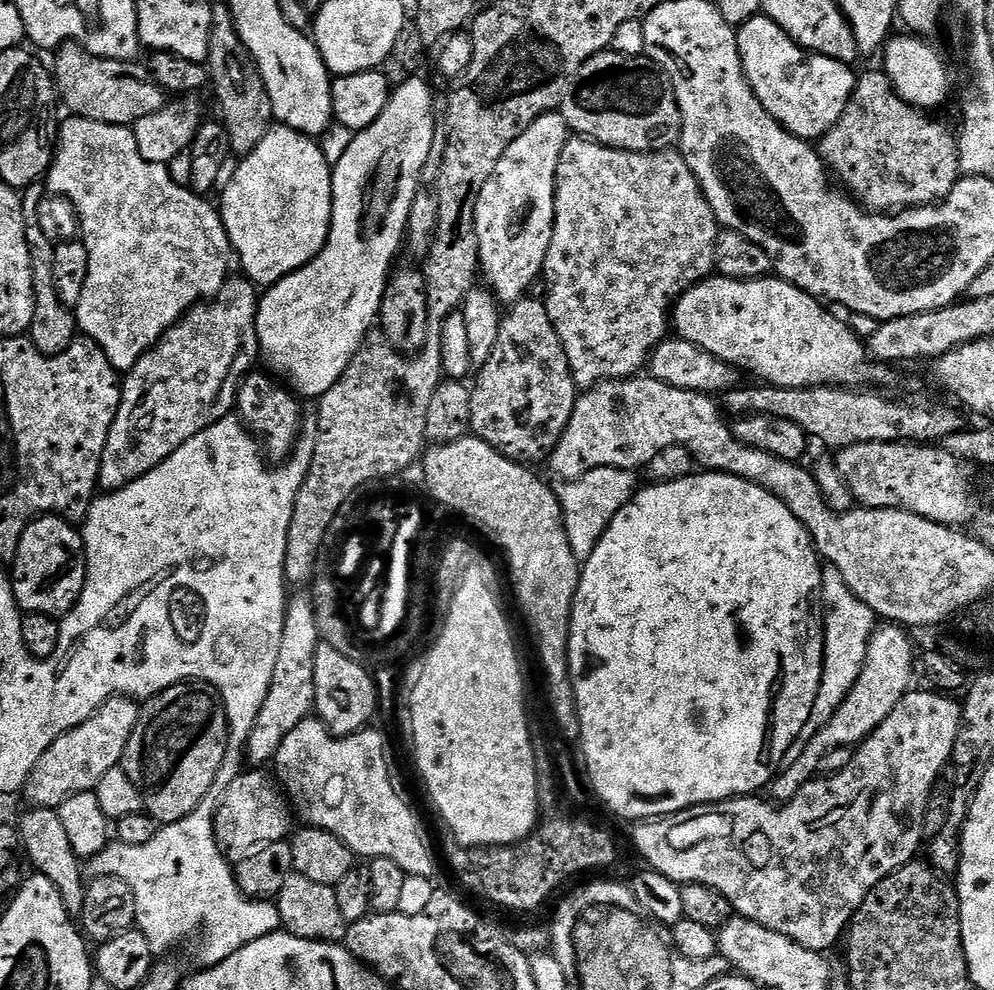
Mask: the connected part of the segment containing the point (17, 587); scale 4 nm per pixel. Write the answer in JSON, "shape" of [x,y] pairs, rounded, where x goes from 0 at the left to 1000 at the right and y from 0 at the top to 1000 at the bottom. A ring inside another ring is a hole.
{"shape":[[[55,519],[37,521],[26,531],[22,543],[18,547],[16,562],[10,568],[10,585],[12,599],[16,605],[16,613],[21,619],[37,618],[47,622],[63,624],[72,617],[73,612],[80,606],[80,601],[87,588],[87,560],[85,559],[85,543],[76,537],[71,528]]]}

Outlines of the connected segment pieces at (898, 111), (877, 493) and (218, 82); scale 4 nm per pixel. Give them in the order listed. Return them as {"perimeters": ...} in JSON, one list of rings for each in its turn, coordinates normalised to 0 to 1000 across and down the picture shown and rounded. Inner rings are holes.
{"perimeters":[[[[866,72],[847,119],[843,119],[841,126],[824,142],[823,153],[836,177],[846,182],[848,193],[870,211],[882,216],[897,216],[911,210],[945,206],[968,181],[966,142],[961,132],[957,133],[938,117],[941,116],[911,104],[897,89],[889,72]]],[[[867,446],[844,454],[839,464],[858,502],[870,513],[910,513],[912,517],[955,531],[974,531],[970,529],[976,528],[982,521],[979,470],[956,459],[948,451]]],[[[217,6],[213,10],[213,37],[209,52],[209,76],[212,92],[217,92],[217,101],[221,104],[221,113],[225,130],[229,133],[229,147],[238,159],[244,160],[264,143],[276,125],[272,95],[264,75],[233,21],[228,7]]]]}

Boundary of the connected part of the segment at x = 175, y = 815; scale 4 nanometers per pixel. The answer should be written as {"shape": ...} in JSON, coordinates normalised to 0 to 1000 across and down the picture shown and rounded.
{"shape":[[[186,689],[144,708],[123,775],[139,794],[145,819],[164,834],[187,826],[205,809],[228,761],[229,726],[220,697],[214,691]]]}

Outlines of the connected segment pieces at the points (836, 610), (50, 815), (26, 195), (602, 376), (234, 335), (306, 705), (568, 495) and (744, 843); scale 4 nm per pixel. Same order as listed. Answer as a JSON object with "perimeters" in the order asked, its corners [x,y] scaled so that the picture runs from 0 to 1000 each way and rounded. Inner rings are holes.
{"perimeters":[[[[830,573],[828,580],[829,676],[823,693],[823,705],[819,705],[819,717],[815,717],[813,731],[807,735],[807,741],[792,759],[791,766],[786,772],[788,777],[799,774],[811,758],[814,747],[827,737],[827,733],[831,733],[831,729],[835,729],[835,725],[839,725],[843,713],[847,713],[847,709],[855,701],[859,689],[863,689],[863,681],[867,681],[873,660],[873,649],[883,633],[881,619],[875,616],[875,612],[871,612],[871,608],[867,608],[857,599],[855,592],[851,592],[851,584],[847,584],[847,580],[843,580],[841,574]]],[[[32,816],[21,826],[20,832],[18,831],[18,839],[23,864],[25,866],[28,864],[29,871],[36,876],[33,878],[39,884],[50,887],[50,891],[54,891],[54,895],[62,907],[62,915],[66,915],[66,923],[79,927],[85,914],[87,881],[82,876],[80,866],[74,863],[74,855],[70,855],[59,819],[54,816]]],[[[39,185],[30,187],[22,194],[24,231],[30,253],[32,284],[34,285],[34,325],[30,332],[30,341],[43,360],[57,360],[78,342],[78,328],[75,314],[66,310],[58,301],[58,293],[54,285],[54,243],[46,240],[46,236],[42,236],[42,228],[38,228],[38,208],[40,201],[45,197],[45,191]]],[[[591,139],[572,140],[571,146],[565,152],[563,163],[561,164],[561,172],[559,173],[559,215],[557,216],[557,232],[553,240],[553,253],[549,257],[549,265],[547,266],[547,274],[545,276],[546,286],[551,286],[551,299],[549,298],[549,306],[551,316],[553,317],[553,325],[557,325],[557,333],[561,337],[561,341],[565,345],[565,349],[569,354],[569,362],[575,371],[575,381],[579,387],[580,393],[591,394],[599,392],[602,388],[610,388],[613,384],[630,384],[639,381],[641,378],[649,375],[650,369],[653,367],[655,358],[659,352],[673,338],[674,320],[677,310],[681,303],[688,296],[694,294],[700,287],[705,287],[707,283],[713,282],[720,275],[720,242],[726,233],[725,227],[720,224],[720,217],[714,208],[714,204],[708,199],[708,194],[704,191],[702,180],[694,172],[694,168],[688,162],[687,157],[683,153],[673,152],[671,154],[628,154],[624,149],[612,149],[609,145],[601,145],[600,142]]],[[[234,278],[218,299],[195,308],[150,356],[139,362],[136,370],[124,381],[119,418],[111,430],[107,455],[103,455],[99,489],[106,498],[117,497],[143,483],[143,479],[155,475],[155,471],[171,463],[179,451],[191,446],[191,442],[215,430],[220,424],[234,419],[241,387],[255,375],[257,368],[254,367],[262,360],[258,332],[261,312],[259,288],[244,278]]],[[[295,601],[290,607],[290,615],[286,617],[284,653],[280,653],[280,669],[276,669],[276,685],[272,689],[268,709],[264,709],[264,717],[260,717],[260,729],[256,729],[256,737],[252,737],[249,742],[247,768],[251,773],[273,773],[288,741],[292,741],[292,737],[296,737],[300,729],[315,722],[318,713],[316,665],[323,649],[318,614],[314,610],[313,601]]],[[[599,473],[580,485],[568,485],[561,493],[563,510],[567,516],[569,539],[573,543],[573,556],[587,568],[598,560],[598,552],[614,531],[618,519],[636,506],[642,496],[641,478],[634,473]]],[[[915,697],[912,699],[907,705],[907,709],[903,709],[903,713],[899,713],[895,725],[891,725],[891,729],[887,729],[887,733],[883,733],[883,737],[875,740],[873,746],[864,753],[863,759],[855,770],[855,774],[852,774],[845,781],[829,782],[822,787],[816,788],[811,794],[807,794],[807,798],[803,798],[800,806],[786,811],[784,815],[772,807],[770,807],[771,809],[761,808],[765,806],[760,803],[742,804],[739,808],[725,808],[723,812],[705,812],[703,816],[691,816],[689,820],[679,820],[679,822],[671,826],[661,826],[655,830],[641,831],[637,835],[640,837],[636,840],[636,848],[640,852],[641,859],[648,864],[648,869],[652,872],[649,874],[655,880],[666,883],[685,895],[690,893],[709,893],[714,895],[718,899],[730,903],[730,907],[736,912],[737,918],[747,928],[763,931],[767,935],[771,935],[771,939],[779,939],[815,960],[826,964],[832,963],[832,958],[839,957],[844,949],[846,953],[847,946],[852,942],[857,932],[858,925],[866,917],[867,911],[872,905],[896,881],[901,881],[908,873],[914,872],[921,866],[918,864],[926,857],[926,848],[929,849],[931,847],[930,823],[932,822],[932,810],[936,806],[939,794],[946,786],[946,780],[948,777],[955,775],[958,759],[960,758],[960,749],[964,745],[964,737],[966,736],[968,715],[963,708],[962,711],[958,708],[961,706],[957,702],[947,701],[942,697],[933,697],[934,699],[922,698]]]]}

